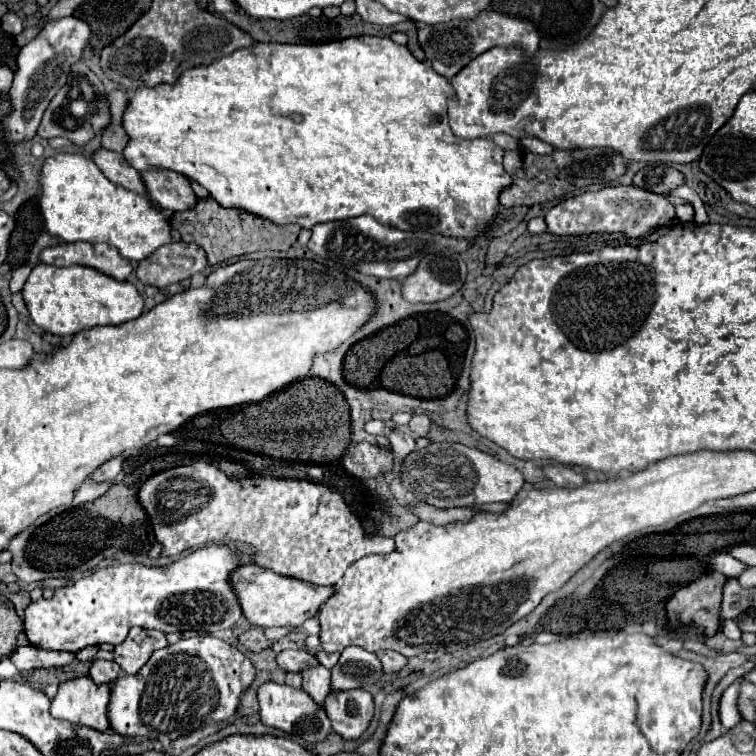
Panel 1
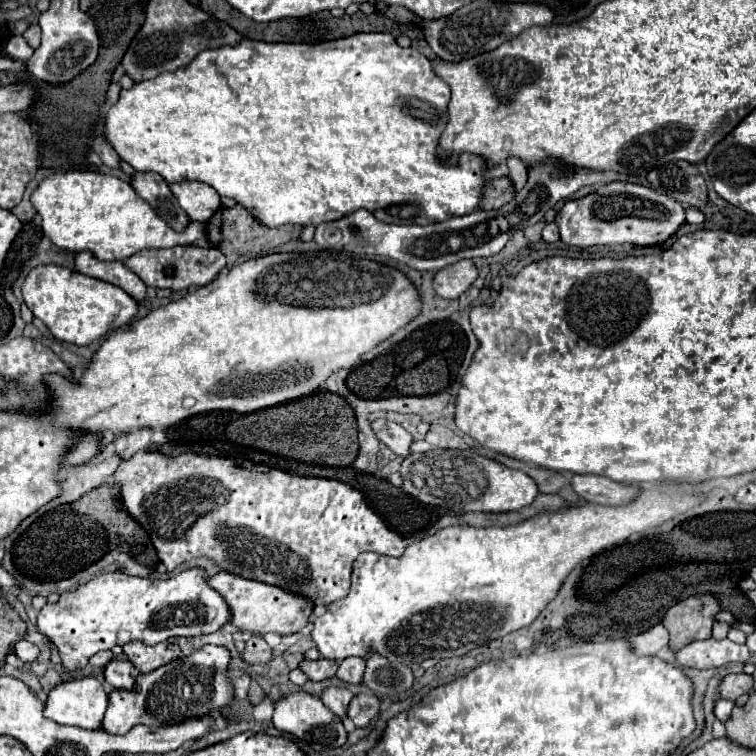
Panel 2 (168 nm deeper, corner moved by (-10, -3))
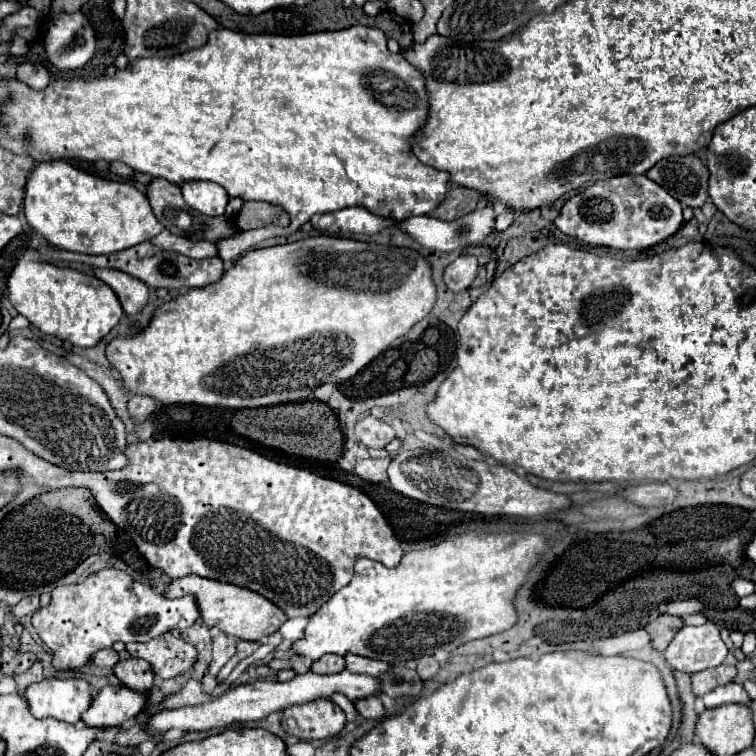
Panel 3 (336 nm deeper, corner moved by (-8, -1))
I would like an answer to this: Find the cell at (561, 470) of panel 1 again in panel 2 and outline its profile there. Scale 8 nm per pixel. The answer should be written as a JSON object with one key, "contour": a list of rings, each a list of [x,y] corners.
{"contour":[[[572,475],[570,485],[580,499],[598,505],[622,505],[640,491],[636,485],[622,485],[600,475]]]}

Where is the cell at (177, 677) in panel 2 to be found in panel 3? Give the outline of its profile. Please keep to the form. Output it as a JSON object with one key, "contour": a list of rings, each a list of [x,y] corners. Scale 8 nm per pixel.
{"contour":[[[104,687],[82,713],[88,727],[122,727],[124,721],[146,709],[146,695],[128,687]]]}

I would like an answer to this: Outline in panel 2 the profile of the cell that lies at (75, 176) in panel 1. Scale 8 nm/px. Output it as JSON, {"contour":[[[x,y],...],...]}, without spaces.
{"contour":[[[72,169],[50,175],[32,193],[32,205],[42,217],[44,235],[50,237],[56,247],[92,251],[102,261],[126,261],[142,249],[190,245],[204,237],[204,223],[196,221],[182,233],[170,229],[126,181],[106,173]]]}

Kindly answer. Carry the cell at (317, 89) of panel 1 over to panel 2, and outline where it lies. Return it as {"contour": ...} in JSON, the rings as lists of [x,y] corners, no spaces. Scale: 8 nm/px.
{"contour":[[[356,33],[338,41],[326,41],[316,45],[306,43],[264,43],[242,39],[238,47],[220,47],[214,51],[202,51],[198,59],[190,65],[178,69],[176,73],[158,75],[156,79],[136,83],[128,91],[120,91],[118,103],[108,111],[106,117],[106,139],[114,151],[130,163],[136,171],[156,171],[166,183],[180,181],[202,181],[218,191],[218,195],[232,197],[238,205],[246,207],[258,221],[266,227],[282,225],[320,225],[328,221],[342,219],[358,209],[370,211],[384,223],[392,225],[432,225],[450,217],[462,217],[476,211],[482,203],[484,189],[488,185],[488,167],[482,155],[460,153],[456,165],[444,165],[438,159],[436,147],[442,131],[448,123],[448,103],[450,87],[432,69],[432,63],[414,49],[404,49],[396,43],[390,33]]]}

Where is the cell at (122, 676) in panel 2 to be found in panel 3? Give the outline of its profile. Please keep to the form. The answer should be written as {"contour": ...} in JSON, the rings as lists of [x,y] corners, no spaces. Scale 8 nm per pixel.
{"contour":[[[126,659],[126,661],[120,661],[116,667],[114,667],[114,673],[116,677],[132,691],[138,691],[138,693],[146,693],[150,691],[156,683],[156,673],[152,671],[150,663],[144,661],[144,659]]]}

